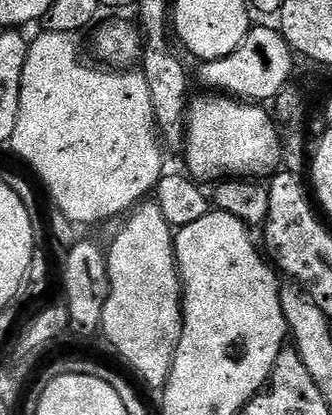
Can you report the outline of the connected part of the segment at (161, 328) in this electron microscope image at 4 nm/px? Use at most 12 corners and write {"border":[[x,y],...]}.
{"border":[[142,203],[108,245],[101,336],[161,390],[182,338],[175,230]]}

